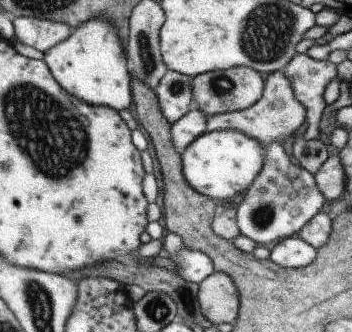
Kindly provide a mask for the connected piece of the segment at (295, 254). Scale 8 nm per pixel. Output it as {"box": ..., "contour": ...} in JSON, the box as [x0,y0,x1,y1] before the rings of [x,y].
{"box":[268,235,317,268],"contour":[[[294,235],[278,242],[272,248],[268,262],[271,265],[286,268],[302,268],[302,266],[308,266],[310,262],[314,262],[316,256],[317,249]]]}

